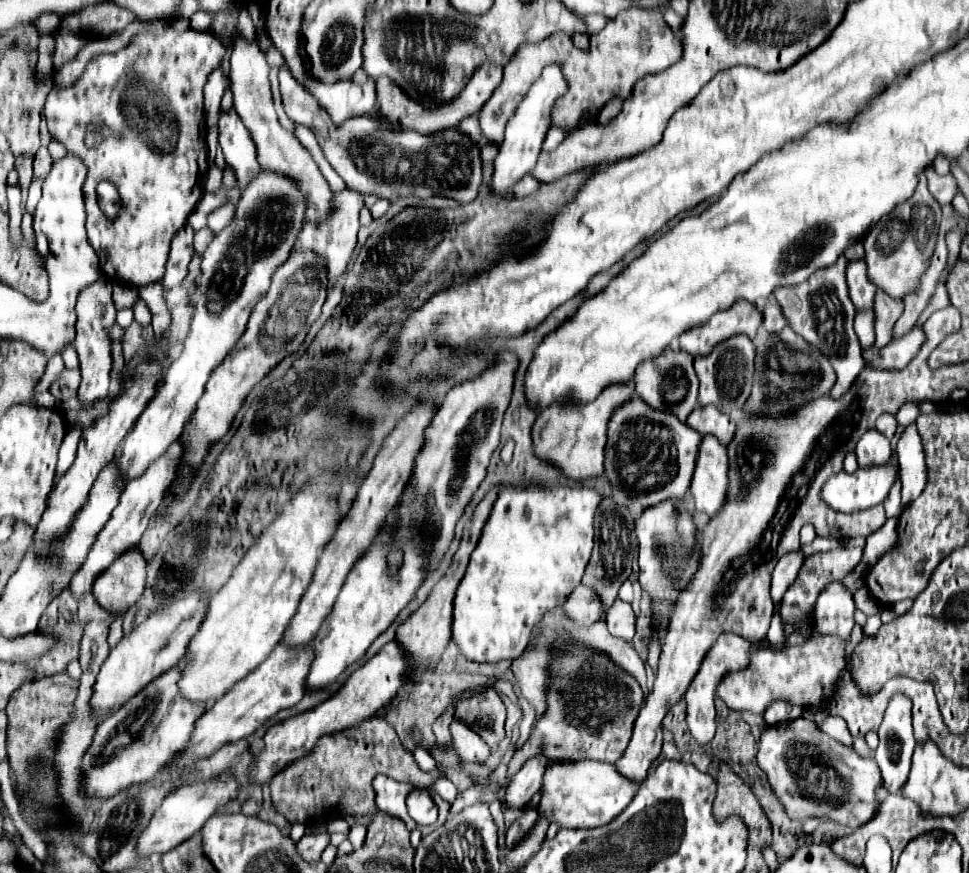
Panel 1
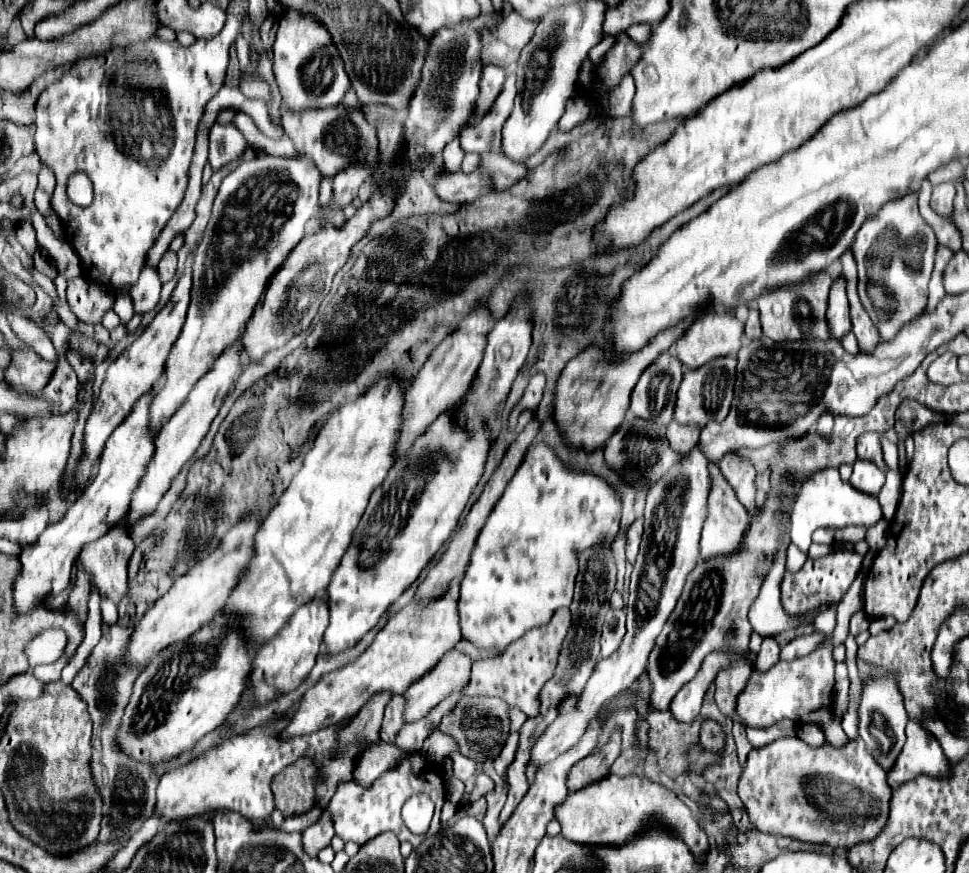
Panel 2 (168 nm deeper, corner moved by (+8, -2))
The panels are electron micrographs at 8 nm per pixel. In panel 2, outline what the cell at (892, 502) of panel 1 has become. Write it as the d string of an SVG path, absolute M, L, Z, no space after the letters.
M888 431L882 435L882 451L884 451L884 463L890 471L898 471L898 437L894 431Z

